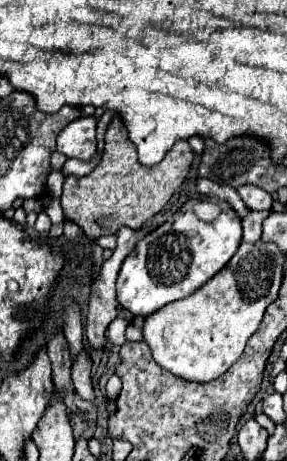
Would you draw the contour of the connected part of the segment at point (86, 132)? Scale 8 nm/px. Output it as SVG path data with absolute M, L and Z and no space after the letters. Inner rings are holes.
M78 117L68 123L58 135L58 151L66 157L92 161L98 153L96 117Z

